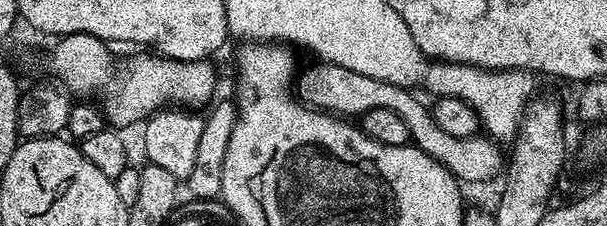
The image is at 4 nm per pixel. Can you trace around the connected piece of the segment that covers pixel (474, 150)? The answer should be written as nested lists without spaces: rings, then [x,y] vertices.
[[[318,60],[315,63],[315,66],[305,72],[303,80],[302,77],[300,80],[300,86],[302,82],[302,90],[308,98],[306,100],[313,105],[344,116],[354,116],[350,114],[361,116],[372,108],[391,109],[408,124],[410,142],[428,156],[432,156],[437,162],[443,162],[453,172],[459,183],[486,182],[497,172],[499,175],[503,169],[504,154],[502,158],[501,152],[494,147],[497,145],[489,137],[461,138],[444,132],[444,128],[436,124],[431,107],[425,106],[420,99],[413,98],[410,95],[413,93],[407,87],[372,80],[372,76],[360,76],[360,72],[352,72],[348,68],[338,66],[335,62]]]

